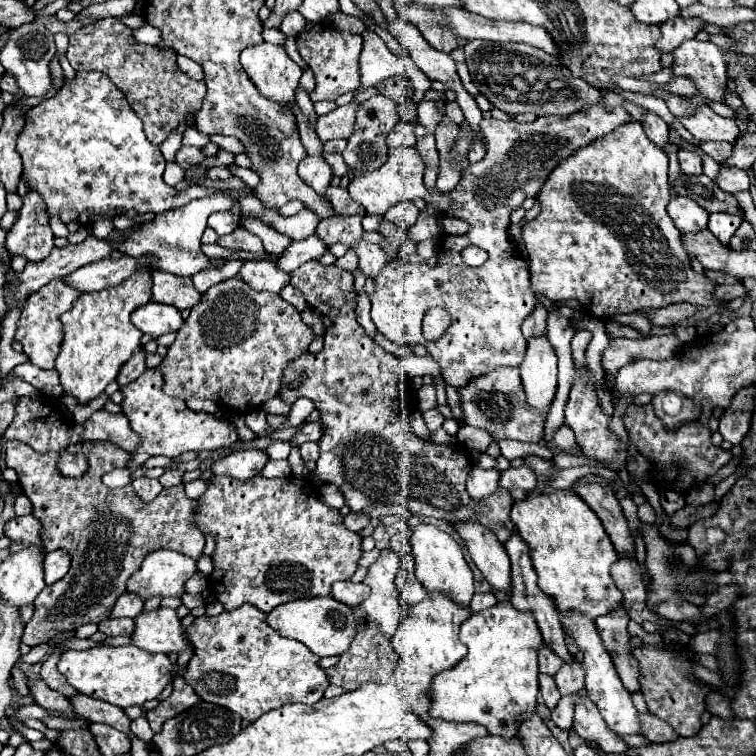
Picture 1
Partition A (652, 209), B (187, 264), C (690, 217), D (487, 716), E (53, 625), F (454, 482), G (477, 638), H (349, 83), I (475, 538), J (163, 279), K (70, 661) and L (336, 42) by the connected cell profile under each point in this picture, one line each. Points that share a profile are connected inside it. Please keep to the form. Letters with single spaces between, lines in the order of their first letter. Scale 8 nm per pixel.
A
B
C
D G
E
F
H L
I
J
K

